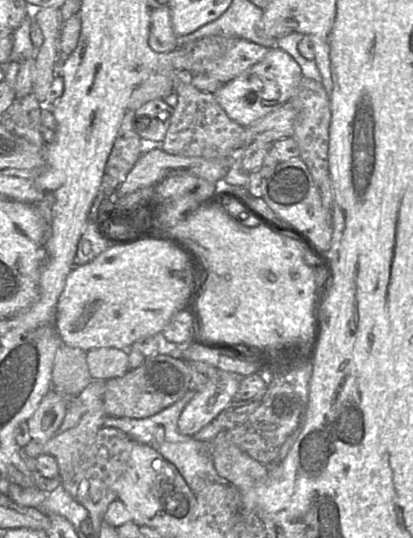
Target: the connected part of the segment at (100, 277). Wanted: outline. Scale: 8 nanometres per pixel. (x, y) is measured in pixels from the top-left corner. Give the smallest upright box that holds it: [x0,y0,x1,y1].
[56,239,197,352]

